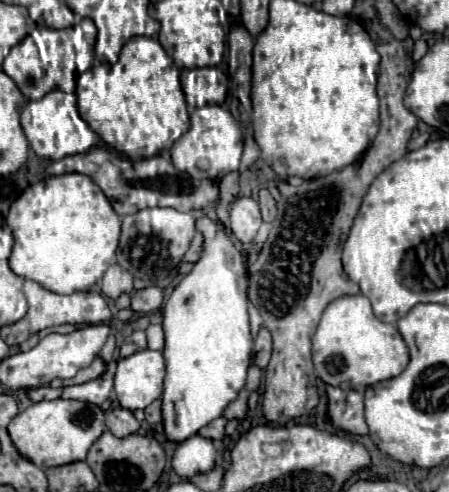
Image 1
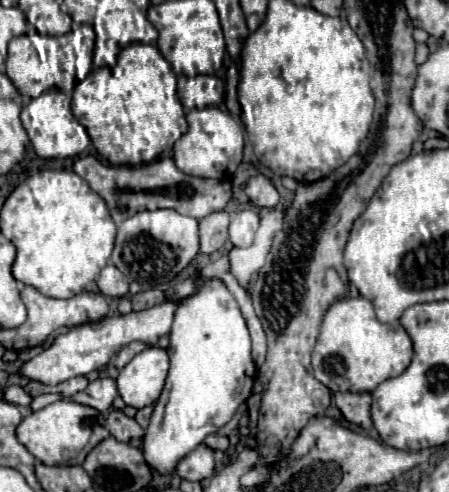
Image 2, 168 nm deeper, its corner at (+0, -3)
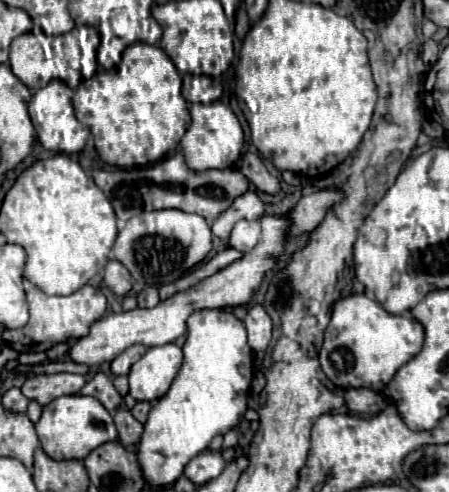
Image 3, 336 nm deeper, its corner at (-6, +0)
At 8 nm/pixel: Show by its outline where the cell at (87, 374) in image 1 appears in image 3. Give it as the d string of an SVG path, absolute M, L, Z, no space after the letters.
M54 373L54 375L36 375L26 379L22 385L22 393L28 399L36 399L40 405L48 405L56 397L76 395L84 387L86 379L74 373Z

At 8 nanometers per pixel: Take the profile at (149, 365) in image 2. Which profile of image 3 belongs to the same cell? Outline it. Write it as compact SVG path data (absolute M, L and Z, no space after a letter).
M174 343L150 347L128 373L130 395L136 401L160 399L182 365L182 349Z

